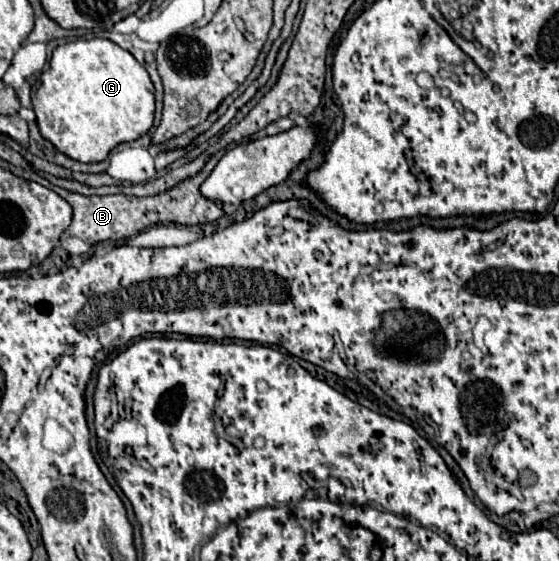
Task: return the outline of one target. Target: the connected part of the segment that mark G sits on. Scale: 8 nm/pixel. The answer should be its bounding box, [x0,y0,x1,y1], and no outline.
[33,38,155,164]

